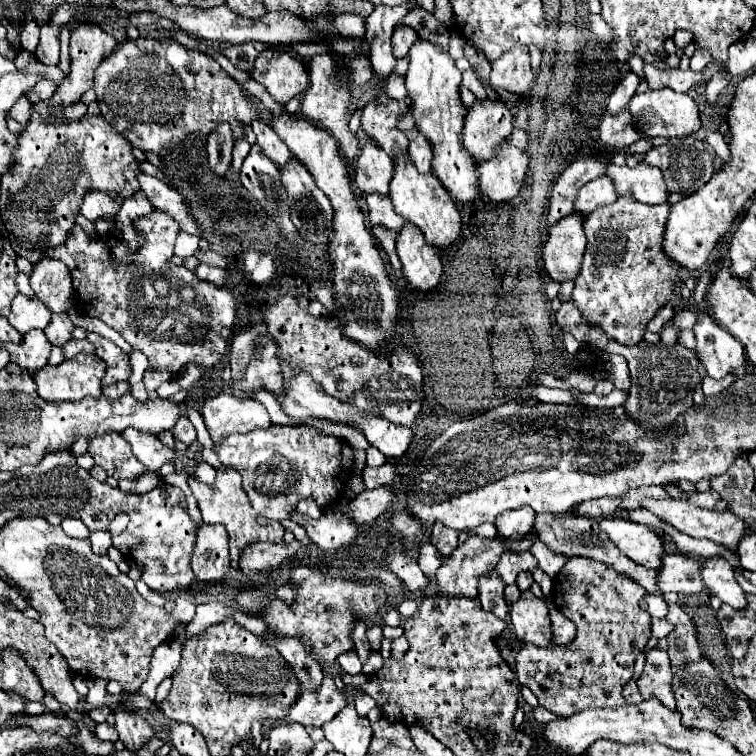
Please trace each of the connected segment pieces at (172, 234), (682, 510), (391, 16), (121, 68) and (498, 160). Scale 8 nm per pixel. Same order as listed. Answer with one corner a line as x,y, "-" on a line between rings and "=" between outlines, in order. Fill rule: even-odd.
153,210
137,218
135,228
147,236
145,246
137,252
129,252
125,244
113,238
91,240
81,226
75,226
71,238
63,246
47,250
47,256
67,264
73,276
75,298
87,308
87,314
115,328
135,350
145,352
149,358
145,390
155,392
185,364
193,362
203,368
213,368
223,358
233,334
231,326
237,300
229,286
199,280
191,270
169,262
175,238
181,232
175,218
=
667,498
663,502
657,502
657,500
645,500
643,506
647,510
651,510
655,516
663,518
665,522
669,522
671,526
675,526
677,530
681,530
683,534
689,534
693,538
707,538
707,540
713,540
715,544
719,546
725,546
725,548
737,548
739,540
745,536
745,522
741,518
737,518
735,514
731,512
715,512
715,510
703,510
703,508
697,508
689,502
683,502
683,500
673,500
673,498
=
375,6
371,16
365,20
365,36
363,40
369,46
371,64
377,76
389,76
395,70
395,56
391,48
391,34
397,22
405,18
411,6
=
137,38
119,44
119,50
109,54
103,60
103,66
95,70
93,90
97,92
97,104
101,116
113,124
123,138
127,138
135,148
165,154
169,150
183,150
185,146
195,146
205,142
207,136
223,122
231,126
233,140
245,138
245,126
251,126
253,120
261,120
261,114
255,102
247,96
245,88
231,78
209,54
199,50
189,50
175,40
155,40
155,38
=
509,146
507,150
499,150
495,158
479,162
477,174
481,192
495,202
507,202
515,198
525,182
529,160
531,158
527,152

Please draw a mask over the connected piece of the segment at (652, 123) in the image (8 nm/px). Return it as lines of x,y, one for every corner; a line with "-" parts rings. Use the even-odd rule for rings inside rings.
671,88
663,90
647,90
643,94
635,94
627,106
635,118
635,128
641,130
647,138
663,136
663,138
683,138
691,132
697,132
701,128
699,120
699,108
697,102
689,94
679,94

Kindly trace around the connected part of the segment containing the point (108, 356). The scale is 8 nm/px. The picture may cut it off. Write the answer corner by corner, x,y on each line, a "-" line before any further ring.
87,332
87,340
91,344
95,344
95,354
105,360
107,364
107,374
105,374
105,386
113,384
113,382
119,382
119,380
127,380
131,376
131,366
129,366
129,356
119,348
115,346
113,342
109,342
107,338
99,336
99,334
93,334
93,332

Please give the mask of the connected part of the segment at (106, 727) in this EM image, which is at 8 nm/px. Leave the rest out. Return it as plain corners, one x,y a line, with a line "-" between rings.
101,722
101,724
97,724
97,726
95,726
95,736
97,736
99,740
115,742
115,740
117,740
117,730
115,730
111,724

